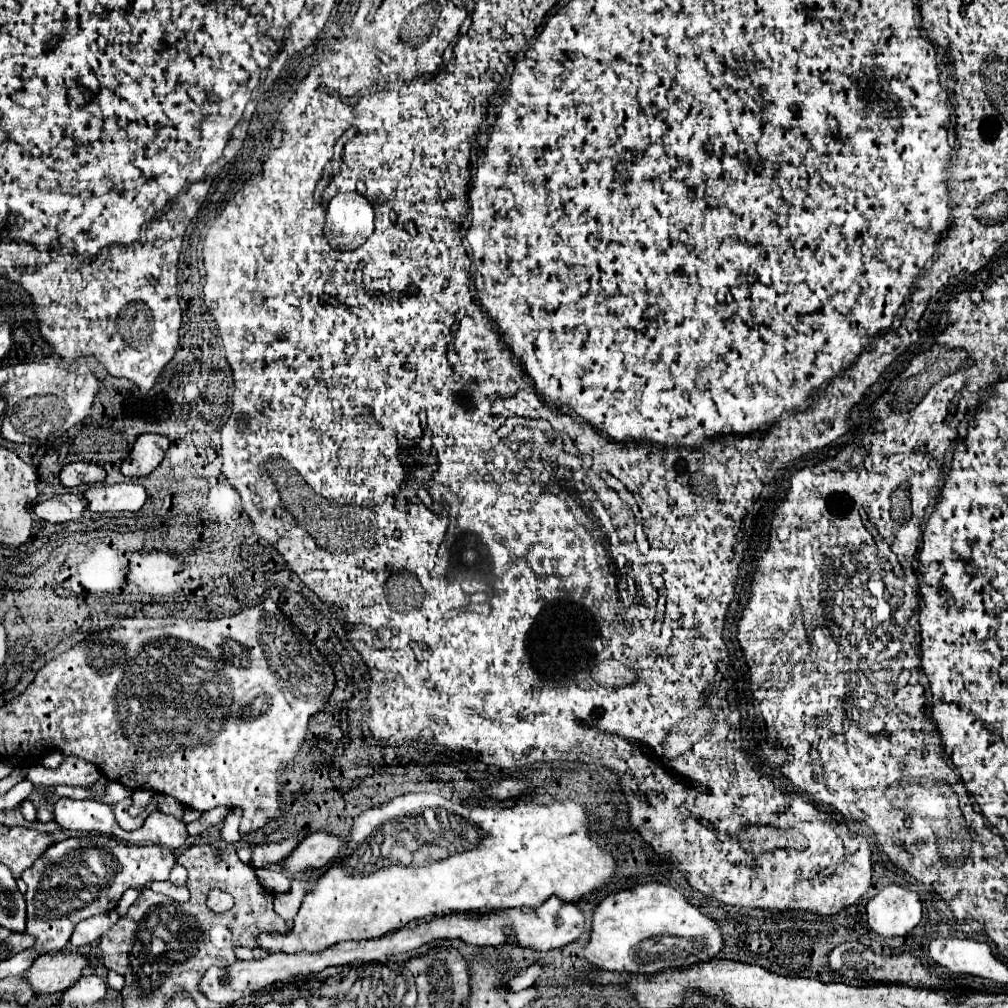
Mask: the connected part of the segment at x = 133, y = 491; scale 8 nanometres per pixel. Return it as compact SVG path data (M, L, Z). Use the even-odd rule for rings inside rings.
M115 483L93 485L85 491L89 509L95 513L107 511L139 511L147 499L145 487L139 483Z

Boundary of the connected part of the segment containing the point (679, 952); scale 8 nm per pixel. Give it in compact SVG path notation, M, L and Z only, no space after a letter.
M641 883L631 889L613 893L605 897L593 915L591 939L585 949L585 957L589 963L603 971L617 971L617 973L663 973L663 969L687 969L695 963L707 963L725 947L721 937L721 927L717 921L703 915L689 899L679 893L677 889L663 885L663 883Z

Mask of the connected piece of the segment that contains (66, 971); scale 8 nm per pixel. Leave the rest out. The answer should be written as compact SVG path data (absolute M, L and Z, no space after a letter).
M47 953L33 961L25 979L37 995L63 993L81 977L83 967L87 967L87 959L81 953Z

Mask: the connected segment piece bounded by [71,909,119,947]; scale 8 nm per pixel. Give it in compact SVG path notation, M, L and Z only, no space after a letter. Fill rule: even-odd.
M111 909L111 913L103 913L103 915L95 915L91 919L81 921L73 935L71 935L71 945L81 947L81 945L89 945L93 941L97 941L103 933L107 933L107 929L111 929L115 923L119 921L119 913L115 909Z

